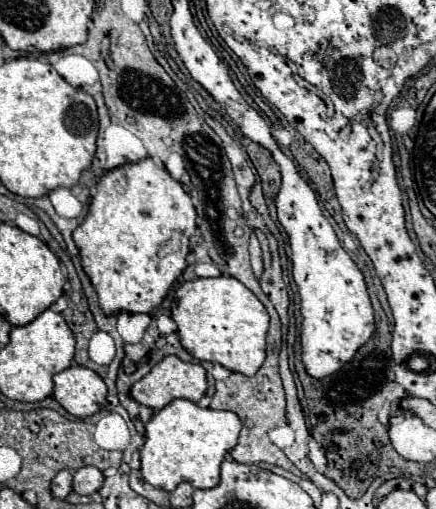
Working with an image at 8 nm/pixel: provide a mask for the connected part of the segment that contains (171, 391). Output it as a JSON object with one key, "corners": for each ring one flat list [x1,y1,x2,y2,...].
{"corners":[[169,355,163,361,159,361,141,381,137,381,131,387,131,397,141,405,147,405,147,407,159,411,177,397,197,403,205,395,205,391,207,391,205,369,201,365,197,365,197,363,185,363,185,361,179,361,177,357]]}

